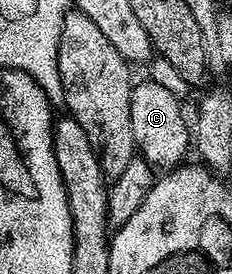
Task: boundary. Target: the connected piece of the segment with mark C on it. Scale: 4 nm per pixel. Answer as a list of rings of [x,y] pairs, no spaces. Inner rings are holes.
[[[142,82],[135,85],[132,89],[132,100],[130,101],[132,108],[132,132],[134,133],[134,145],[137,153],[151,167],[159,168],[158,166],[166,166],[162,168],[174,168],[183,161],[182,158],[186,154],[186,149],[189,151],[192,146],[192,130],[188,125],[188,118],[182,115],[182,106],[178,103],[178,98],[166,86],[161,86],[158,82]]]

